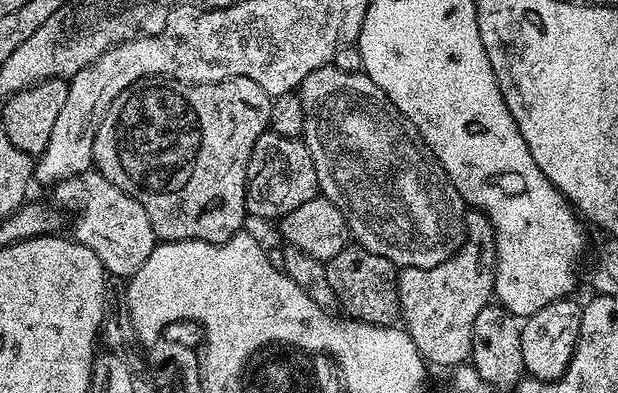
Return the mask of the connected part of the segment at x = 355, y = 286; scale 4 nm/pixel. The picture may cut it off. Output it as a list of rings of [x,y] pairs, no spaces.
[[[349,246],[342,254],[334,254],[324,265],[330,290],[334,290],[337,301],[349,317],[364,324],[395,325],[401,319],[400,299],[398,298],[397,265],[386,258],[359,246]]]

